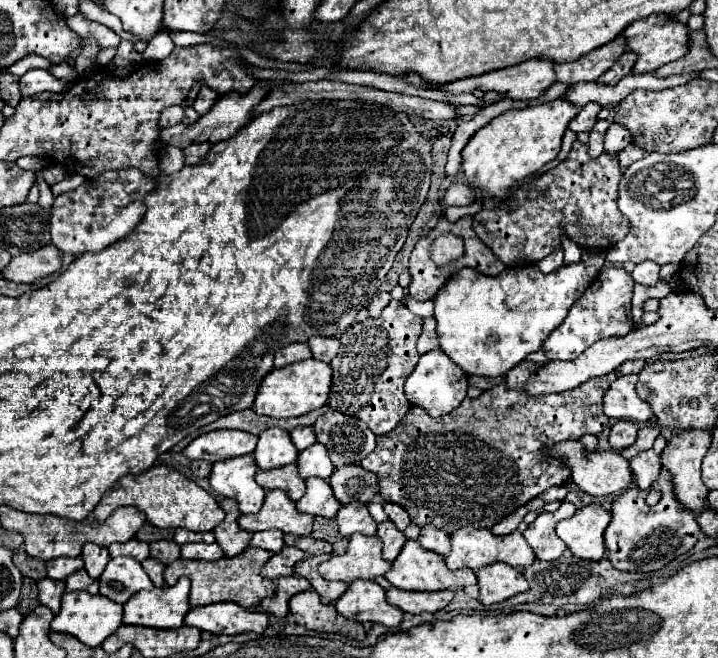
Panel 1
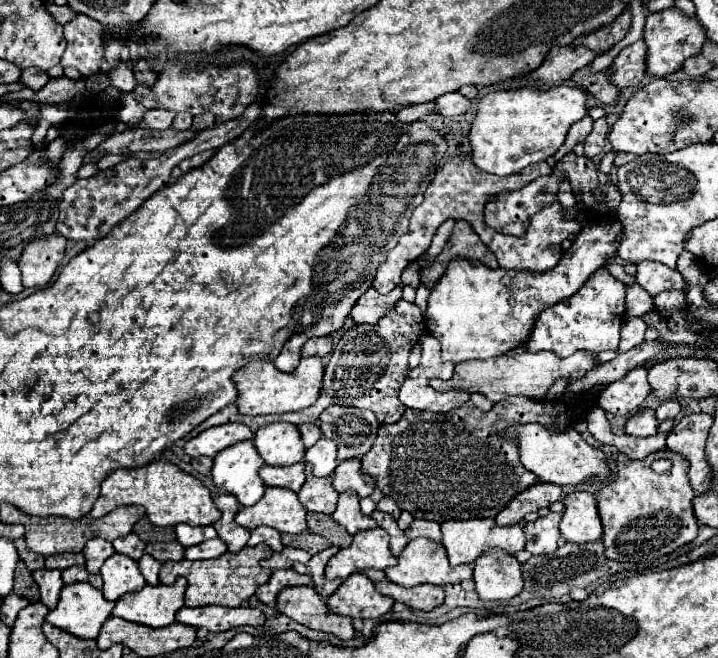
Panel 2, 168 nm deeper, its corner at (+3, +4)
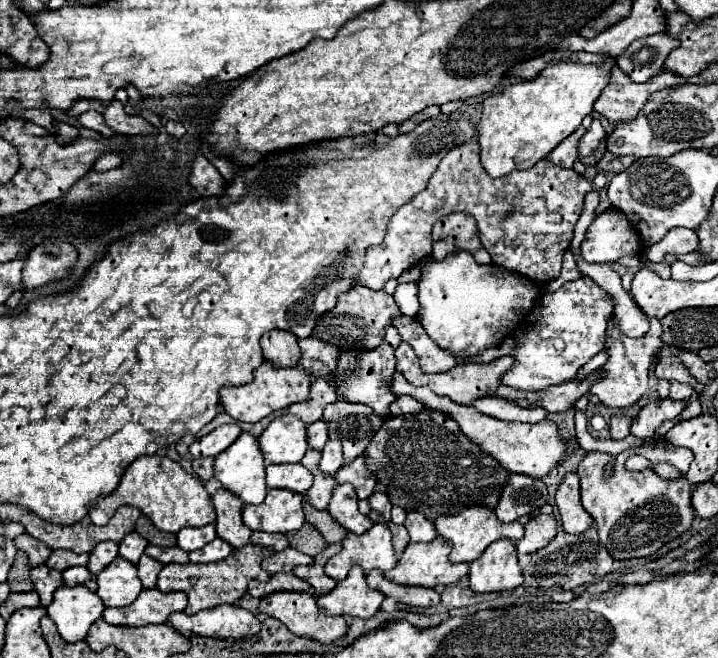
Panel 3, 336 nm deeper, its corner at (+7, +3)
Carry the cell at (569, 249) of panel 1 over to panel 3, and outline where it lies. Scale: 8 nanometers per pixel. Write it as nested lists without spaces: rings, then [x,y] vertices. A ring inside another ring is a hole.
[[[579,127],[575,133],[563,139],[563,143],[559,143],[559,147],[555,147],[551,155],[547,155],[547,159],[561,167],[573,167],[573,163],[577,161],[577,143],[585,135],[585,131],[587,131],[585,127]]]

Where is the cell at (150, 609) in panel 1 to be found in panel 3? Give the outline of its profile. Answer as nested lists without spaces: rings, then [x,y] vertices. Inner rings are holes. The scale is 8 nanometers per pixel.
[[[143,589],[139,597],[127,607],[107,607],[103,619],[119,627],[143,627],[167,623],[169,615],[187,607],[187,595],[183,591],[163,593],[159,589]]]

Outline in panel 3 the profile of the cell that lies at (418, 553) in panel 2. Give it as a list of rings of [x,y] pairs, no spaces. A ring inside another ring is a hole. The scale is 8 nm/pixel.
[[[441,535],[429,543],[409,543],[405,553],[401,555],[399,563],[391,571],[387,571],[385,577],[389,581],[397,581],[403,585],[423,585],[423,587],[445,587],[449,583],[455,583],[467,575],[469,565],[467,563],[451,563],[449,561],[451,547],[453,547],[453,543]]]

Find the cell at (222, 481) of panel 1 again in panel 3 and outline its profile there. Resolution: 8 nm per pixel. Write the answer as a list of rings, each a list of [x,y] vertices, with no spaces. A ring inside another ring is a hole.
[[[243,431],[231,447],[227,447],[219,457],[215,457],[215,479],[221,481],[221,485],[225,489],[233,491],[245,505],[263,503],[263,499],[267,495],[265,461],[263,461],[263,453],[259,449],[259,441],[251,433]]]

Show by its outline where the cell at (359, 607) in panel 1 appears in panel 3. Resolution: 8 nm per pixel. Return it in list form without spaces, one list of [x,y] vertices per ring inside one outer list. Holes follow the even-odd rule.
[[[353,567],[347,579],[339,581],[331,593],[317,597],[317,607],[325,615],[349,615],[369,619],[379,611],[383,599],[383,593],[367,585],[365,571],[361,567]]]

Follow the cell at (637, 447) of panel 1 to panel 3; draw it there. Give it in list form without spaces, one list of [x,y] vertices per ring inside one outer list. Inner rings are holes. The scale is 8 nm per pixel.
[[[671,381],[671,393],[669,397],[673,399],[689,399],[693,397],[693,387],[691,385],[683,385],[683,383],[677,383],[677,381]]]

